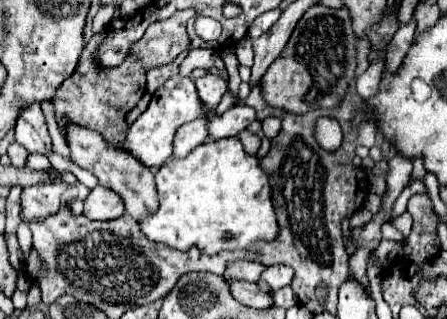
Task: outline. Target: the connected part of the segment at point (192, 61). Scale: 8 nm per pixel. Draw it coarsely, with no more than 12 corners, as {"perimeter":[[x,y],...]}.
{"perimeter":[[211,48],[191,50],[181,62],[179,74],[189,76],[193,68],[211,68]]}

